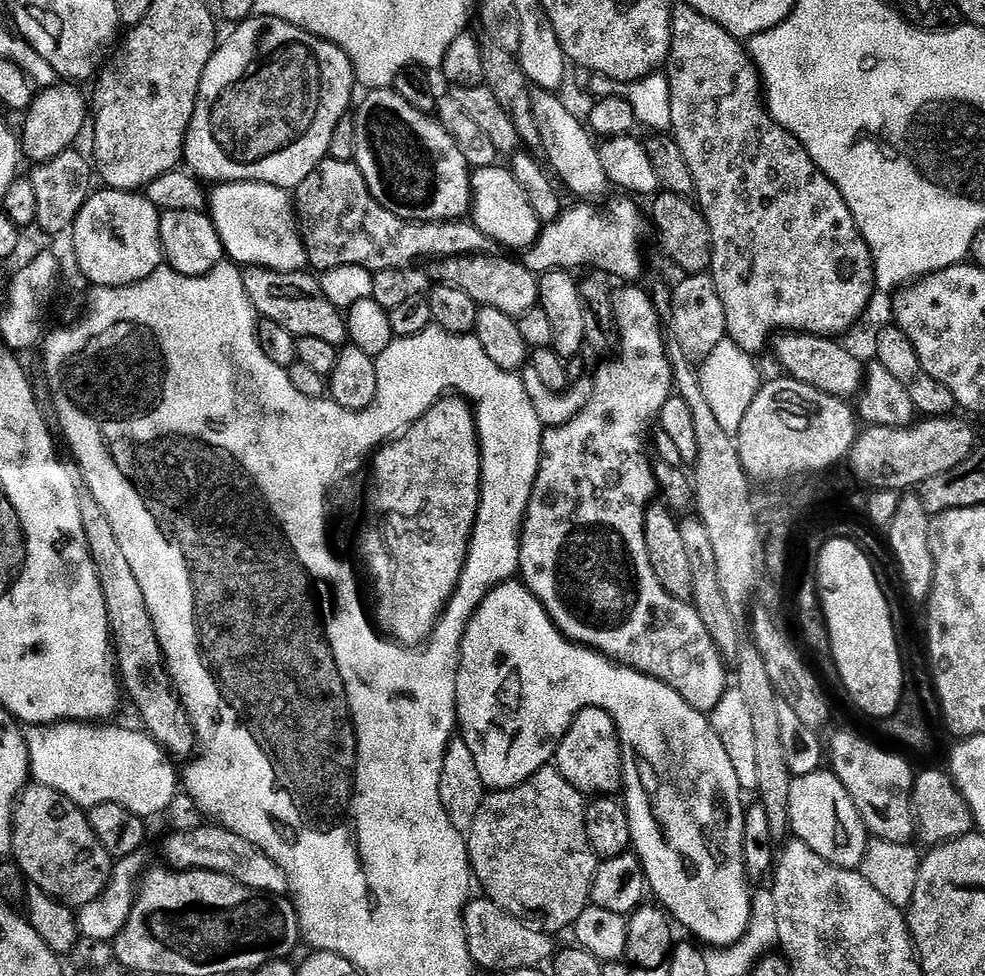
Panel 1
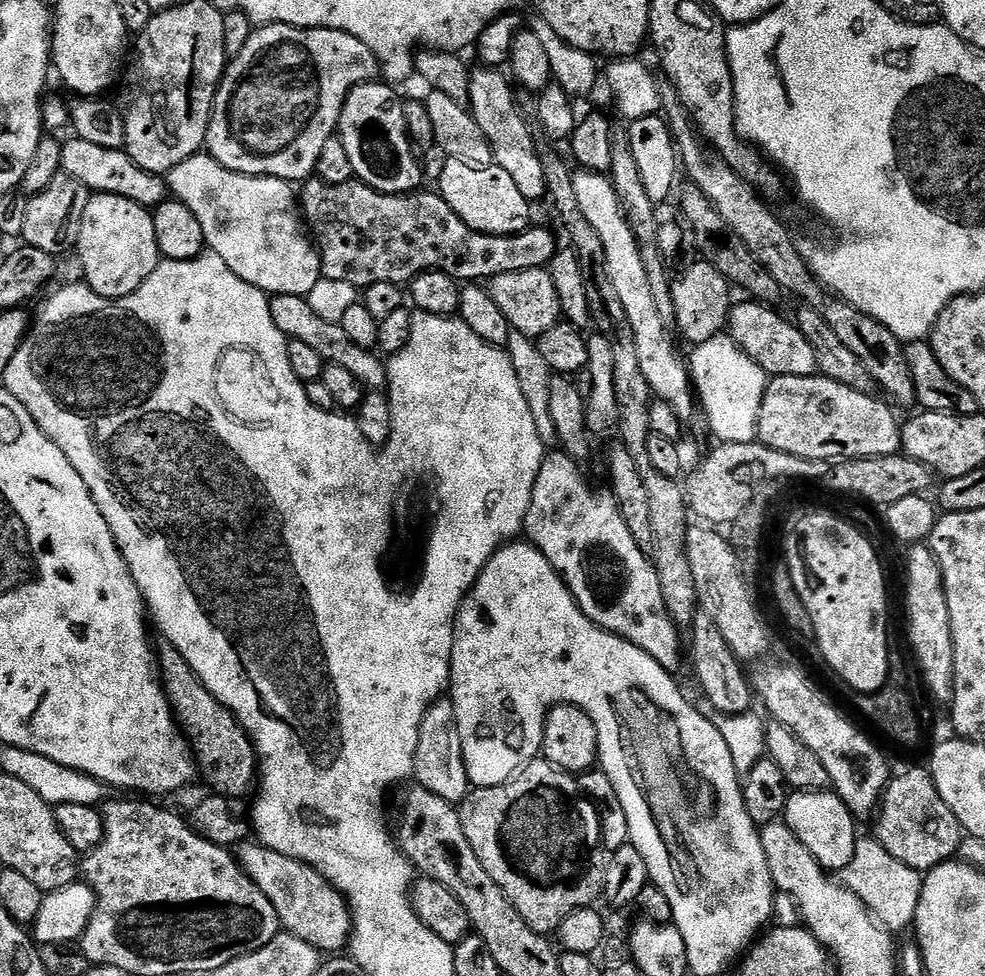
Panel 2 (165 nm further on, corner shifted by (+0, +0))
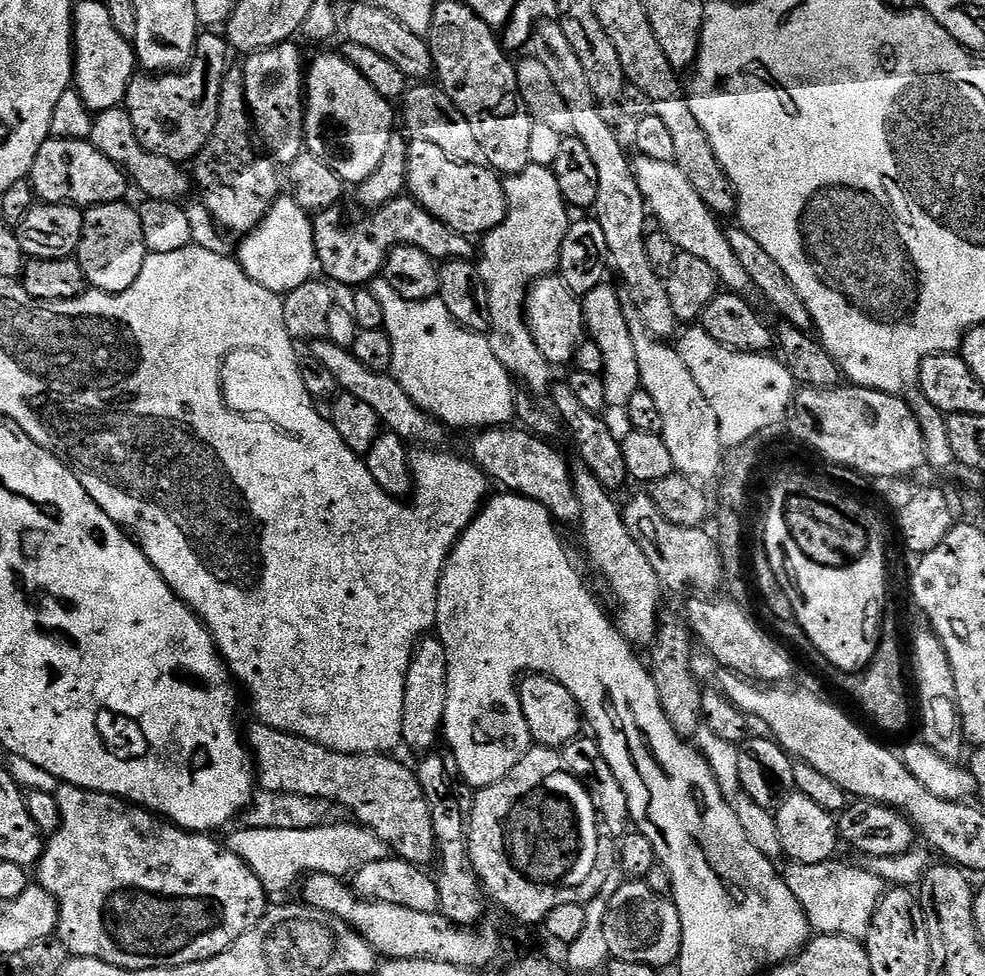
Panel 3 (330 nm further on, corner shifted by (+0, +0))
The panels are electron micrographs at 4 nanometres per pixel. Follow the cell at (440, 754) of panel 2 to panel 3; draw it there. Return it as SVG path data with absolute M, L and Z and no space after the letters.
M424 638L416 646L406 676L404 691L404 717L402 718L402 740L405 745L417 748L420 754L427 754L437 747L436 739L441 739L446 714L446 650L438 638Z

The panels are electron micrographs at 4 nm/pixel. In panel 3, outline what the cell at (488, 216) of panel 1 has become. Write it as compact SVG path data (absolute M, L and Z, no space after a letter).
M413 139L408 147L407 191L430 215L469 238L493 232L508 213L504 180L493 169L480 162L460 164L425 140Z

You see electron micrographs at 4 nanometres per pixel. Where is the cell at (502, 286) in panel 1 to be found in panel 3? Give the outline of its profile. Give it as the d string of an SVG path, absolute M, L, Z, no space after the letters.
M558 274L543 276L528 290L528 301L524 307L524 317L528 319L530 334L538 342L538 350L554 366L571 365L576 359L576 351L586 339L584 327L584 306L581 297L576 296L566 286Z

